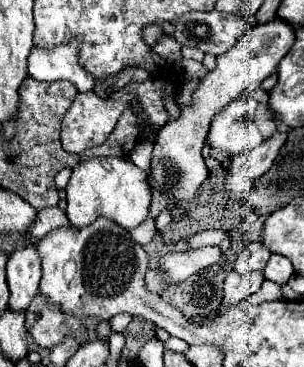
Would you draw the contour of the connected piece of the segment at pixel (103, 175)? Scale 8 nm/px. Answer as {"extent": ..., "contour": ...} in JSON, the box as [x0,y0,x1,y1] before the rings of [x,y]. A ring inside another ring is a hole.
{"extent":[66,157,152,229],"contour":[[[92,157],[80,161],[72,169],[72,177],[66,187],[66,201],[66,215],[72,225],[82,227],[90,225],[96,217],[108,217],[124,229],[134,229],[150,213],[152,191],[148,173],[138,169],[128,157]]]}

